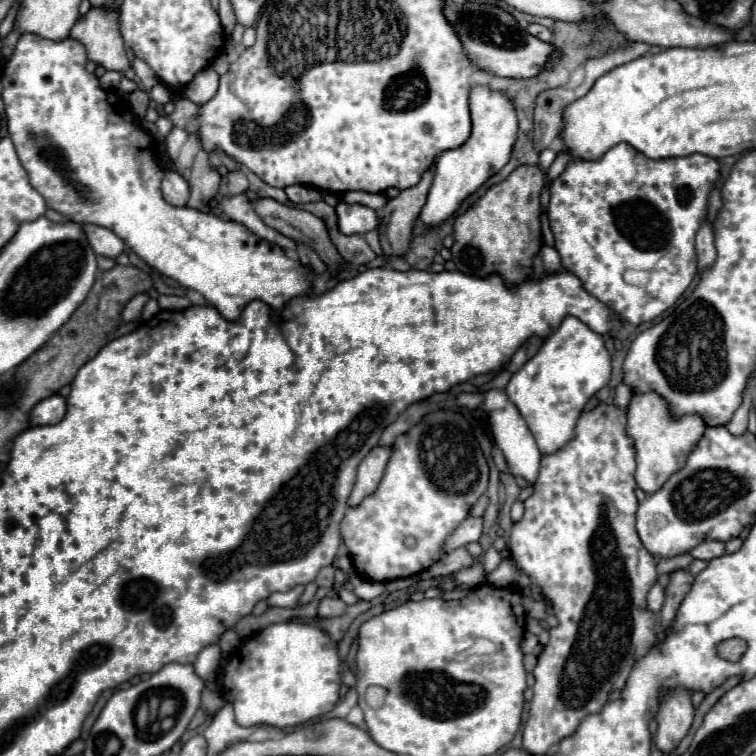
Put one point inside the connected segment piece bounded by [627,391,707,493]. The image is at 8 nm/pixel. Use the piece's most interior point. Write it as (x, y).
(663, 442)

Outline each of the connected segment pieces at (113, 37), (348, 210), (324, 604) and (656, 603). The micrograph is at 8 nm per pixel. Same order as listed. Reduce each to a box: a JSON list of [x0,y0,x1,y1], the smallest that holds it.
[[71,7,131,71],[337,203,379,235],[319,599,347,617],[647,583,665,613]]

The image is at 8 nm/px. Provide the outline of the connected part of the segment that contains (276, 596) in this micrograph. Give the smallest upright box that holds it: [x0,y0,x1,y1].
[267,585,303,607]

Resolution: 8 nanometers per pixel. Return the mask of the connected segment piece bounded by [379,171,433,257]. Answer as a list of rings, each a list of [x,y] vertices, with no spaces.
[[[427,171],[415,187],[403,189],[397,197],[389,199],[387,205],[379,211],[379,237],[385,255],[401,257],[407,251],[413,225],[417,223],[417,217],[425,205],[431,181],[433,173]]]

